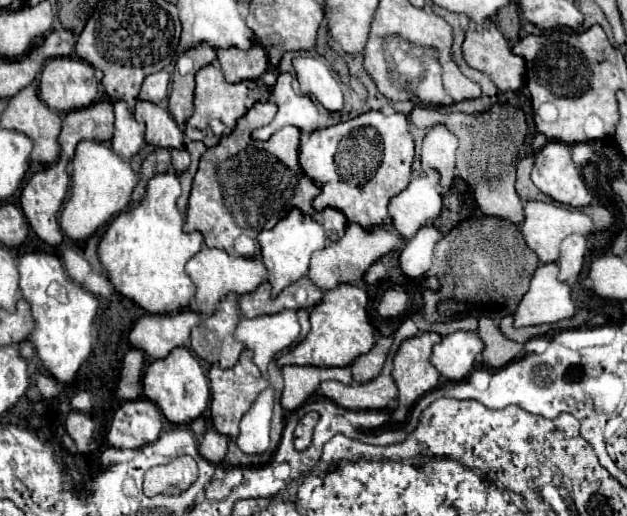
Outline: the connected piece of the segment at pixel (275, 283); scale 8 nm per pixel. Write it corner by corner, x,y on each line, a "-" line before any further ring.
294,209
294,213
288,213
288,217
284,217
272,231
260,233
258,243
260,243
260,251
262,251
260,253
262,263
268,269
272,297
276,297
284,287
302,279
308,273
308,263
310,263
312,253
318,249
324,249
328,245
324,227
310,217
302,217
302,213
298,213
298,209

